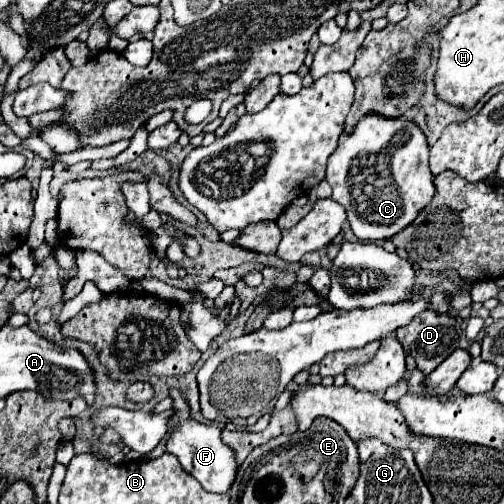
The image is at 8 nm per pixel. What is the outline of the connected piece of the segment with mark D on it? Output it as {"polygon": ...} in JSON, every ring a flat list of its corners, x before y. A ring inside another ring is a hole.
{"polygon":[[425,310,413,318,411,324,397,330,397,340,403,344,405,352,415,358,417,366,425,374,431,374,453,350,457,350,461,326,447,314]]}

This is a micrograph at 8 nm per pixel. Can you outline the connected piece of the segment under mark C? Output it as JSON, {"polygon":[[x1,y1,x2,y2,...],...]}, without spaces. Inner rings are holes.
{"polygon":[[365,114,351,134,343,132,339,136,339,146,327,160,327,176,325,180,333,188,333,200,337,200,347,210,347,220,355,236,363,242,387,240,401,232,407,224,415,220,421,208,425,208,433,194,435,186,429,170,429,144,425,134,413,122,403,118,379,118,379,114]]}

